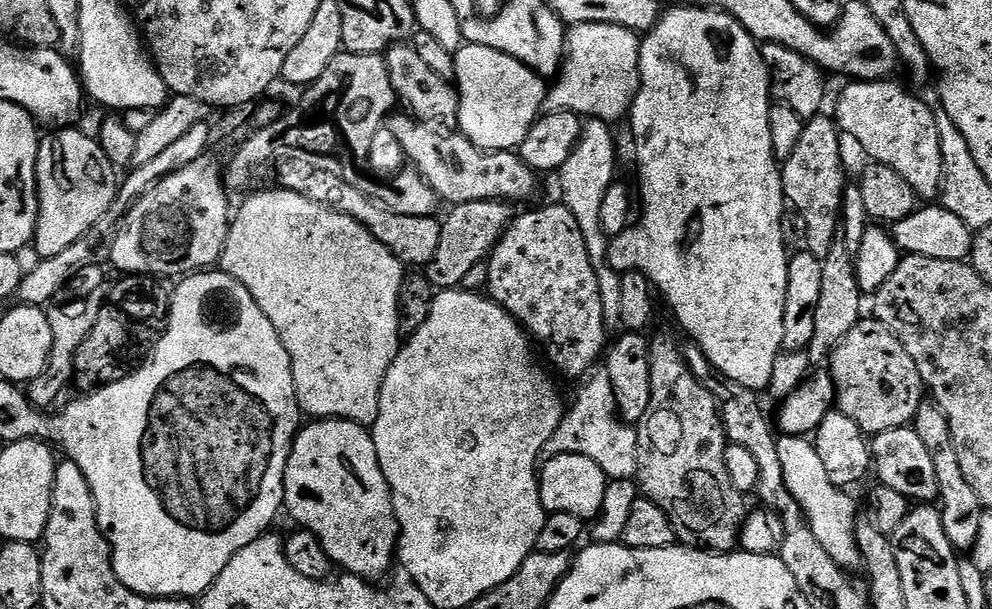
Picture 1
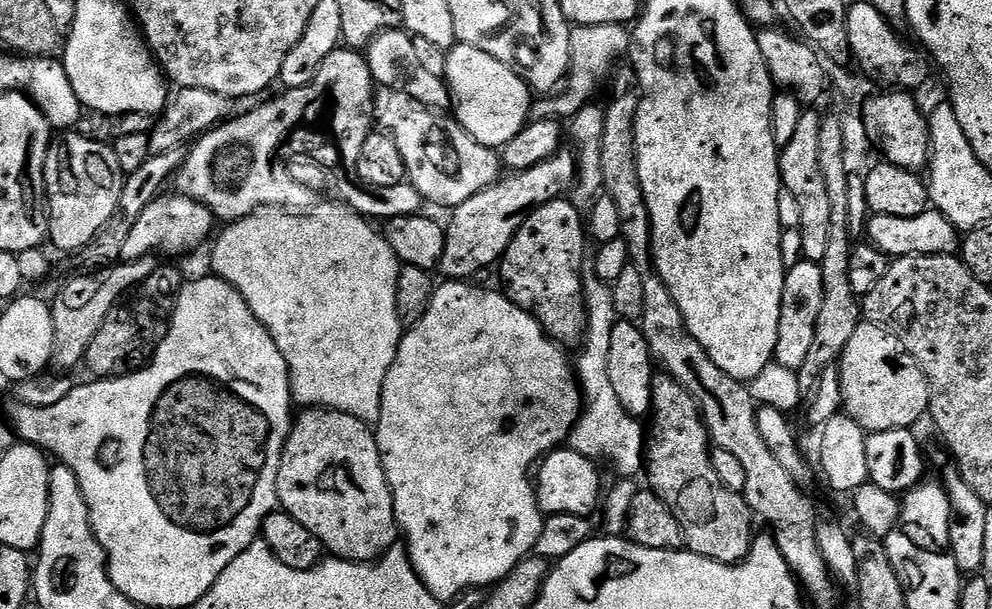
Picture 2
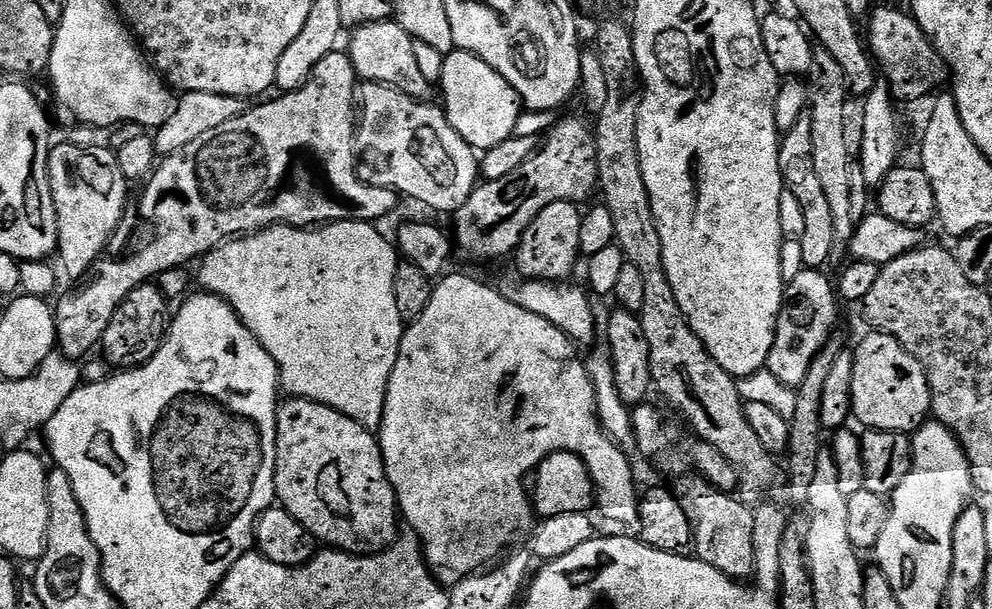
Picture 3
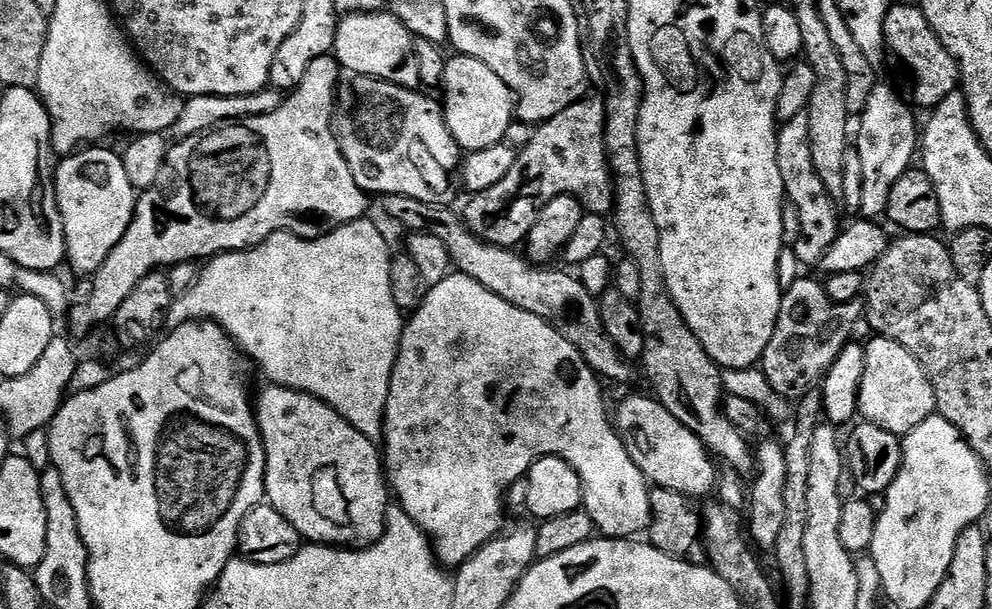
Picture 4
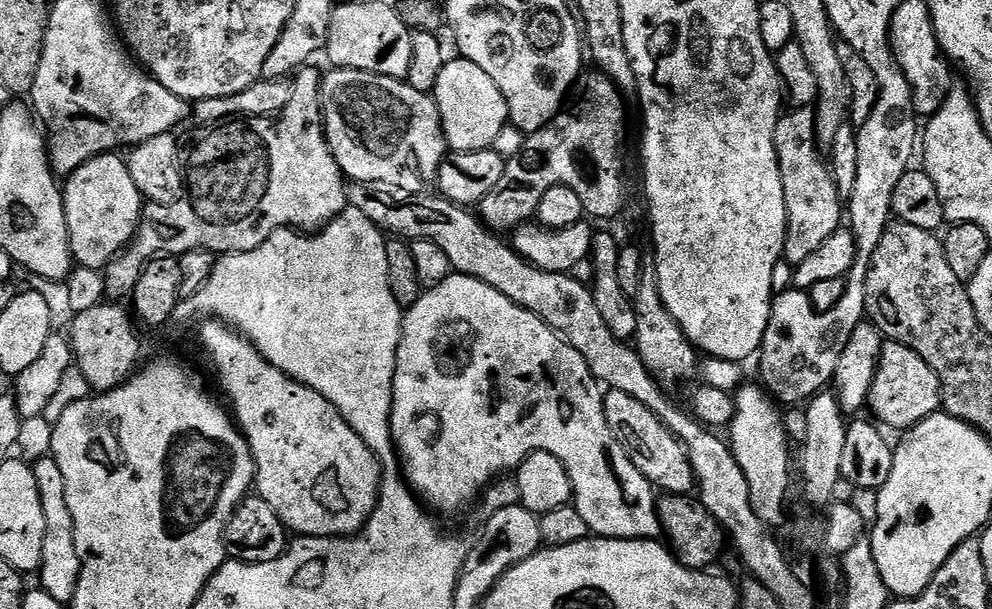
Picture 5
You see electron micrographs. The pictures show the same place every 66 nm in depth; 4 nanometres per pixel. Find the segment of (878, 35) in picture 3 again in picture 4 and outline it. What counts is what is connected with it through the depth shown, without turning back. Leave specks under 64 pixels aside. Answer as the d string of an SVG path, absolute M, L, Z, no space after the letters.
M893 3L885 18L885 42L893 53L908 48L904 52L904 68L912 79L912 96L925 110L935 108L946 98L946 94L957 91L961 83L960 65L944 49L921 8Z

